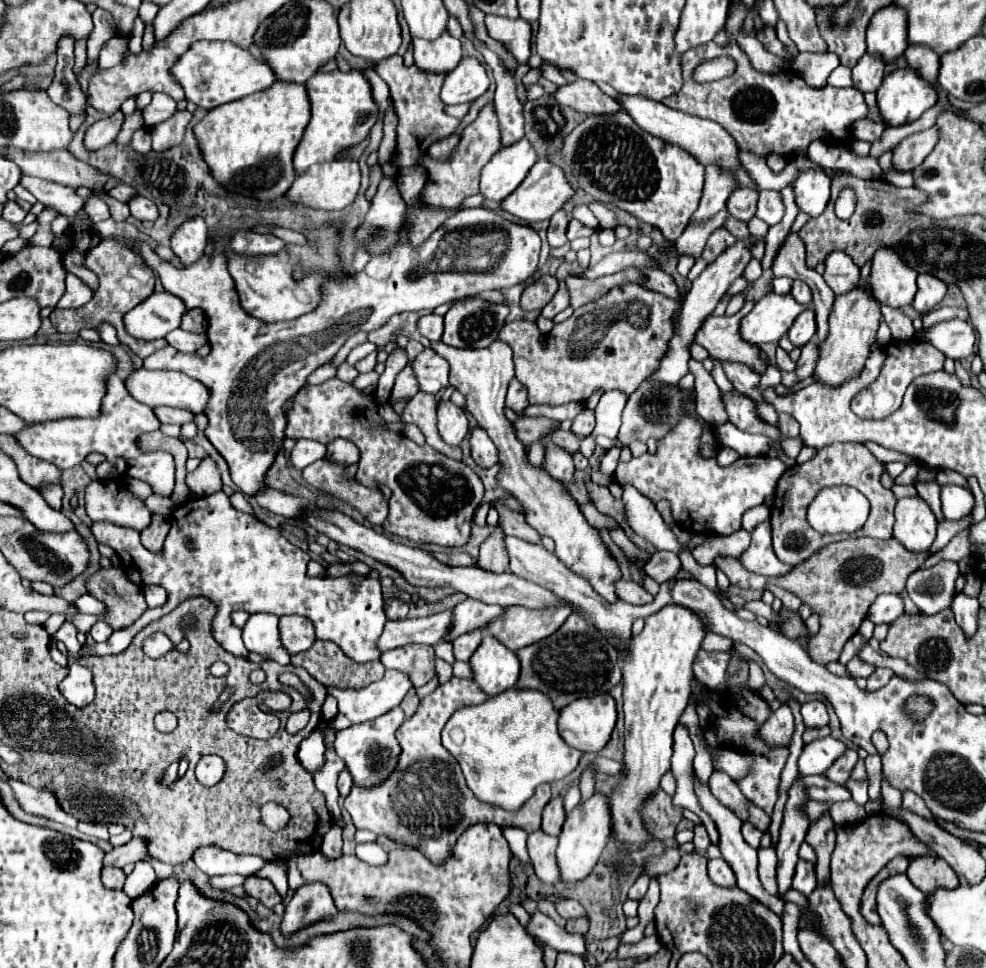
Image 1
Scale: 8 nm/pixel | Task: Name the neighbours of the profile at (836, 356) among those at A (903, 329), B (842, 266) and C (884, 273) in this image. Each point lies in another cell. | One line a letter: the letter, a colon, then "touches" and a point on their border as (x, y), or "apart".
A: touches (881, 313)
B: touches (848, 291)
C: touches (873, 297)

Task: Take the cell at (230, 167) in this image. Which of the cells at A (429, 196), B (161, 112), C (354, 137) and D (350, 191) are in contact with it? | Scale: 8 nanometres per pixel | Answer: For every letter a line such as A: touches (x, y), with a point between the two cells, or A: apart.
A: apart
B: apart
C: touches (304, 129)
D: touches (290, 186)

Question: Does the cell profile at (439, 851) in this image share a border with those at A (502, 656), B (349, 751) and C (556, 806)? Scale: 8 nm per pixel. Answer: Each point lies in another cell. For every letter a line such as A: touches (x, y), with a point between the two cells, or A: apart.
A: touches (479, 688)
B: touches (396, 762)
C: touches (542, 813)

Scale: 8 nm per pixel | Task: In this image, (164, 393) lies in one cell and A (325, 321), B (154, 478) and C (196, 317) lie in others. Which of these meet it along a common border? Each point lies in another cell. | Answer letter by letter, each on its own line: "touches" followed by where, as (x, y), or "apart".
A: touches (187, 376)
B: touches (136, 398)
C: apart

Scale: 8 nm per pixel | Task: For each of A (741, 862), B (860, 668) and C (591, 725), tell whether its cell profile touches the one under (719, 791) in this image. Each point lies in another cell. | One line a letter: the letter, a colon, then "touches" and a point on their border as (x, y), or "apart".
A: touches (723, 803)
B: apart
C: apart

